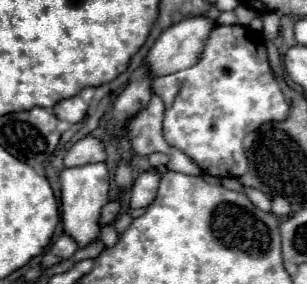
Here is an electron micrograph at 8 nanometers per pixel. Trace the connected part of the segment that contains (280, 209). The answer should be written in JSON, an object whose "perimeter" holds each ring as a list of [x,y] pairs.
{"perimeter":[[[282,196],[272,198],[272,212],[274,212],[276,216],[288,216],[288,214],[290,214],[290,204],[288,204],[288,200],[282,198]]]}

